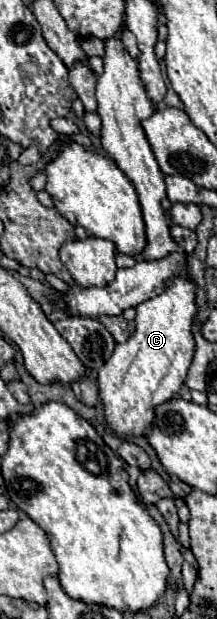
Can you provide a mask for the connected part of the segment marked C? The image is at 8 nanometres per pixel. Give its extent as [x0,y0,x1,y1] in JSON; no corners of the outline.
[97,269,197,433]

